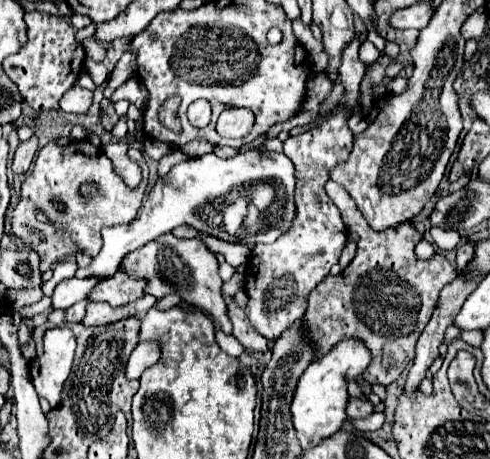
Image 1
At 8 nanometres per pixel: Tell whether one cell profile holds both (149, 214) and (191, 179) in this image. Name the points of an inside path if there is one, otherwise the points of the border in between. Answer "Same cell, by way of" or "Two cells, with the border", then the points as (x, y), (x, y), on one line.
Same cell, by way of (188, 195)

